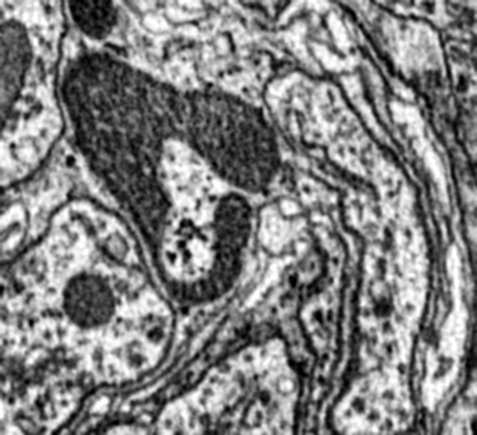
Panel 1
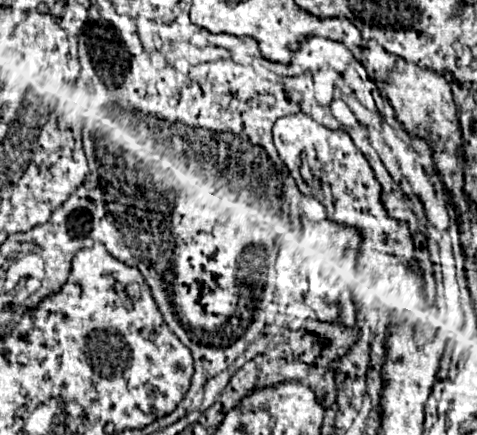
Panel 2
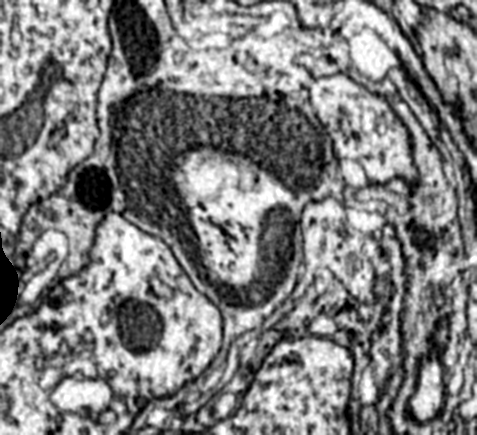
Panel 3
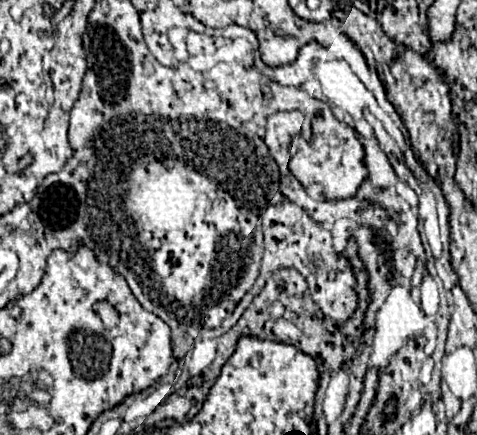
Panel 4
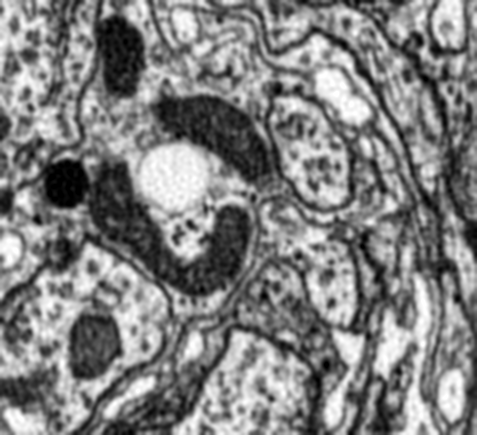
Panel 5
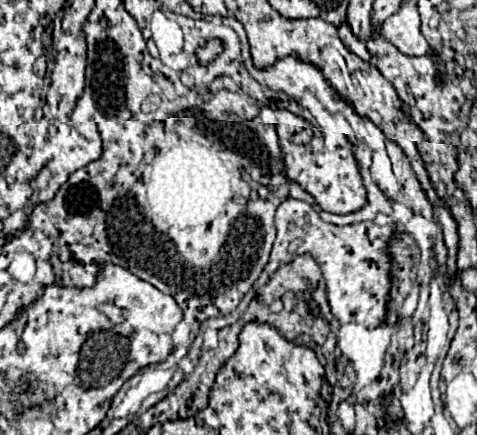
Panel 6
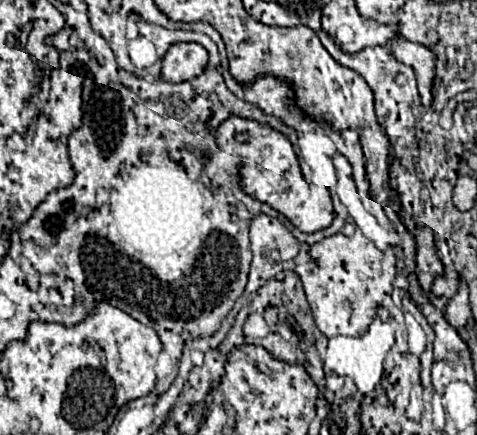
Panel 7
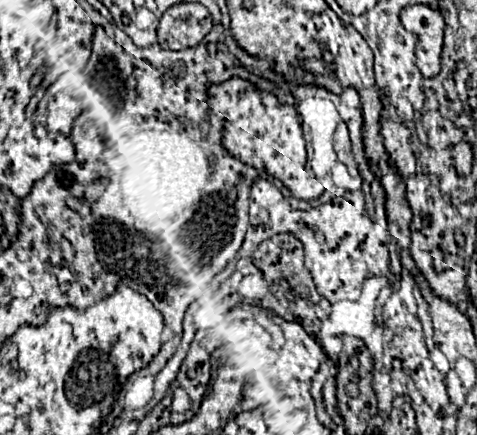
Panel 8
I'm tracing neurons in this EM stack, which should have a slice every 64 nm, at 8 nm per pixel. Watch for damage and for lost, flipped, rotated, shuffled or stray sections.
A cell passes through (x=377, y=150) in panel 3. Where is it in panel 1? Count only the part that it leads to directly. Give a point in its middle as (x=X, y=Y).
(x=381, y=203)

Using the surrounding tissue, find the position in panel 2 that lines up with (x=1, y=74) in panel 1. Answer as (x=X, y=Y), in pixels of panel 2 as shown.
(x=25, y=116)

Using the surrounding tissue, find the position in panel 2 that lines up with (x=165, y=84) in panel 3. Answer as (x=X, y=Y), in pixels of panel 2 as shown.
(x=138, y=108)

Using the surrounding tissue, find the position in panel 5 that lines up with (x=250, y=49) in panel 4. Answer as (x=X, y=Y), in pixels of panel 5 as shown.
(x=253, y=30)

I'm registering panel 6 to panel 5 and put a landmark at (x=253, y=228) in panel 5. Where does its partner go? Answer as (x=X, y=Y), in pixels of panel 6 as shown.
(x=268, y=235)

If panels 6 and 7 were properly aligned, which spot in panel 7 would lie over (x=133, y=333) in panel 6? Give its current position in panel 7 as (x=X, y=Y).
(x=118, y=366)

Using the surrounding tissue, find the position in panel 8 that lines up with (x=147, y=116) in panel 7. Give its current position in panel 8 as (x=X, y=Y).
(x=147, y=85)

